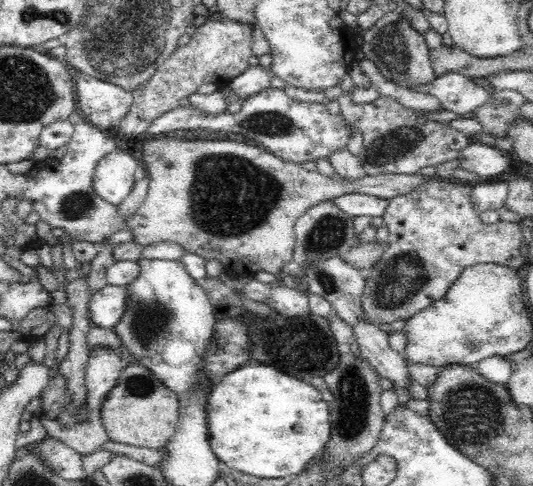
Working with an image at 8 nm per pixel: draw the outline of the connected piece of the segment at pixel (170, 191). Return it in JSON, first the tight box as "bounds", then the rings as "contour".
{"bounds":[126,138,439,277],"contour":[[[175,138],[157,139],[157,141],[147,141],[145,147],[143,147],[143,161],[147,165],[147,176],[149,176],[149,191],[147,191],[147,197],[145,202],[128,218],[126,221],[126,227],[132,233],[132,240],[142,247],[147,247],[151,243],[159,243],[160,241],[167,241],[170,243],[178,243],[183,247],[186,253],[194,253],[201,256],[206,261],[218,261],[223,268],[223,273],[237,277],[255,277],[256,273],[273,273],[273,275],[279,275],[279,271],[282,271],[291,261],[294,252],[294,245],[296,242],[296,233],[294,230],[295,224],[299,217],[302,217],[311,207],[318,205],[322,202],[329,202],[330,199],[336,197],[360,193],[367,196],[381,197],[387,199],[397,197],[399,194],[406,194],[407,192],[415,189],[419,184],[427,182],[429,180],[439,179],[438,176],[425,176],[420,172],[413,175],[405,174],[381,174],[381,175],[367,175],[365,174],[360,178],[342,178],[339,174],[335,173],[331,176],[322,175],[320,172],[309,171],[301,168],[299,164],[285,161],[283,158],[272,155],[269,151],[266,151],[259,146],[253,147],[253,145],[246,145],[245,143],[239,143],[239,141],[188,141]]]}

